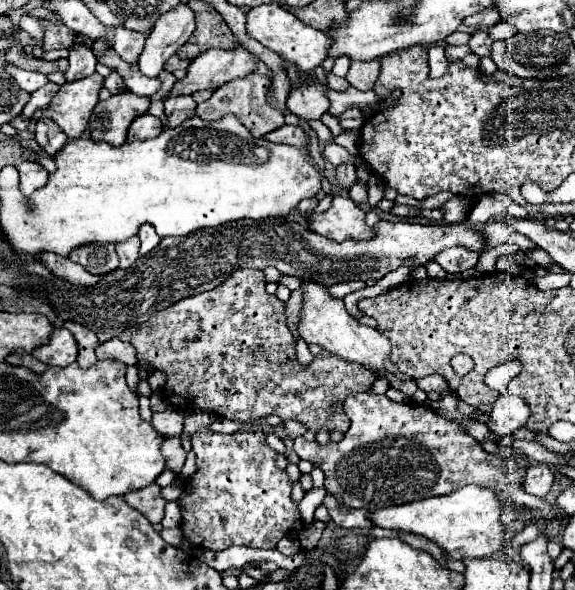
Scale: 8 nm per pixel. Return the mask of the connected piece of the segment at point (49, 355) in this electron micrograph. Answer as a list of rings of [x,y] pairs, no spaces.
[[[66,328],[54,330],[50,344],[40,346],[32,352],[32,356],[38,358],[40,362],[48,366],[60,366],[60,368],[66,368],[68,364],[72,364],[76,360],[76,354],[78,354],[76,340]]]

